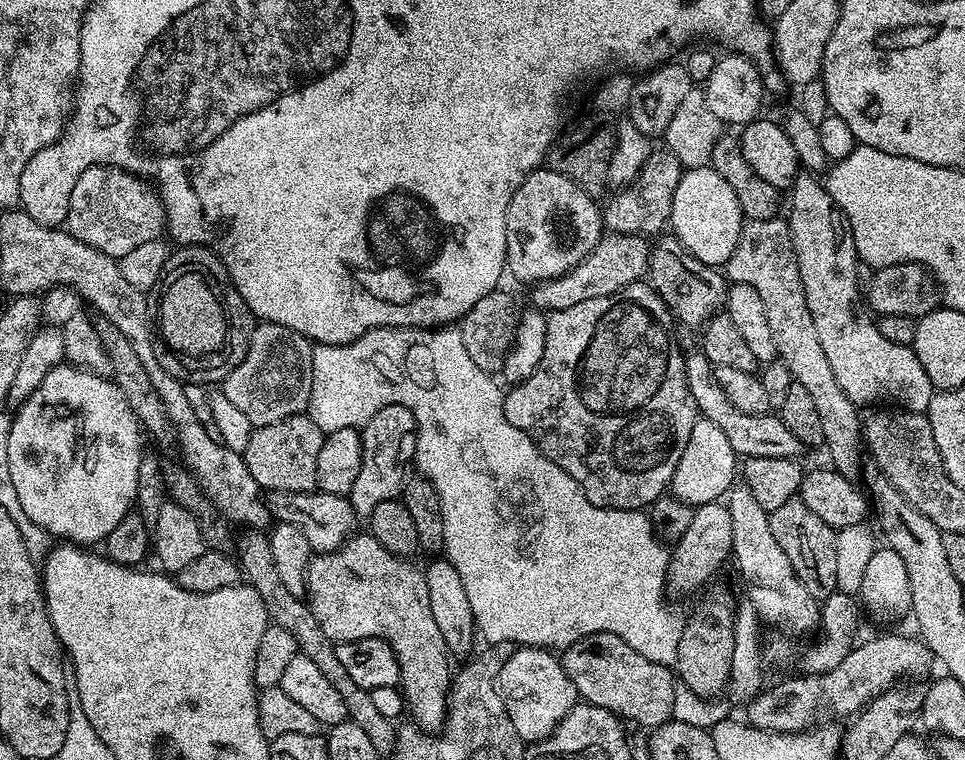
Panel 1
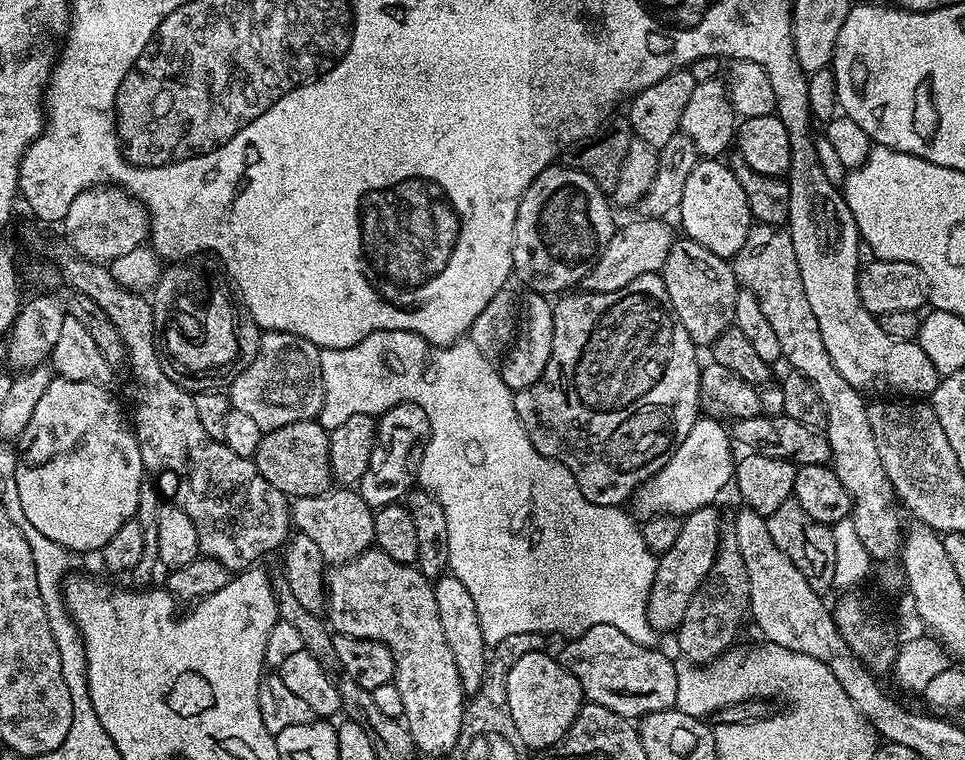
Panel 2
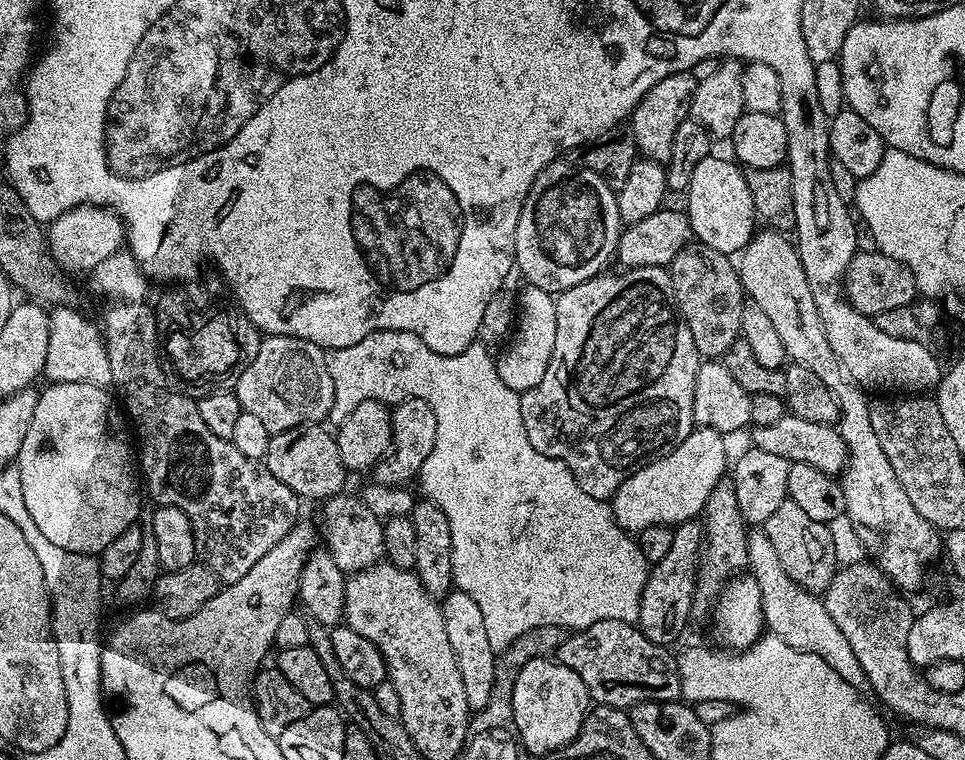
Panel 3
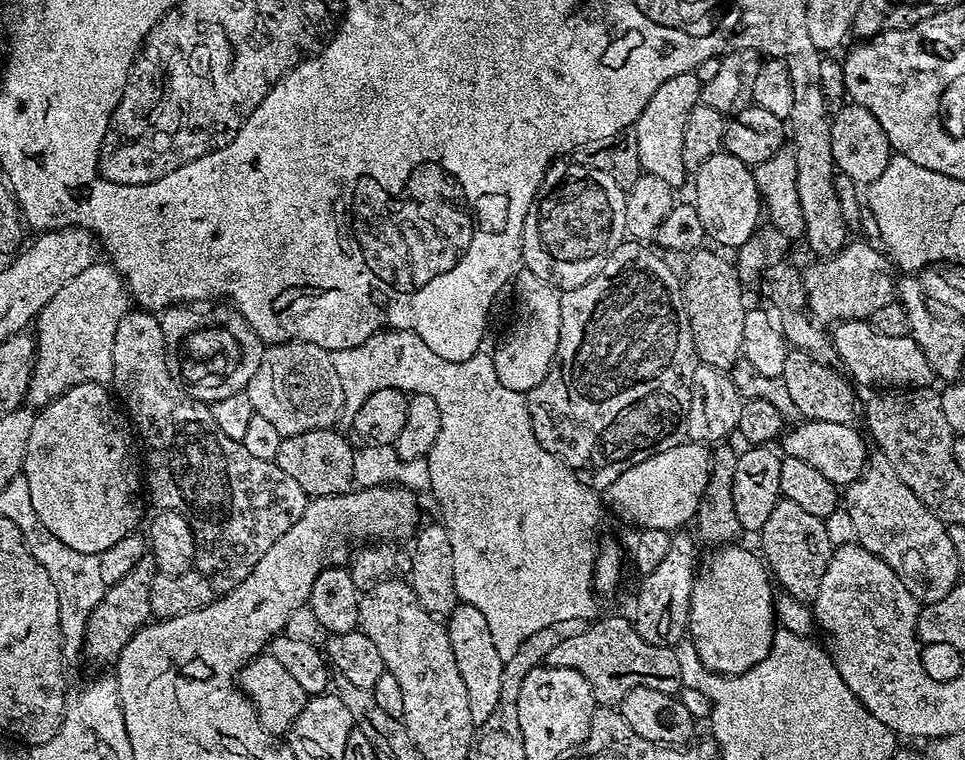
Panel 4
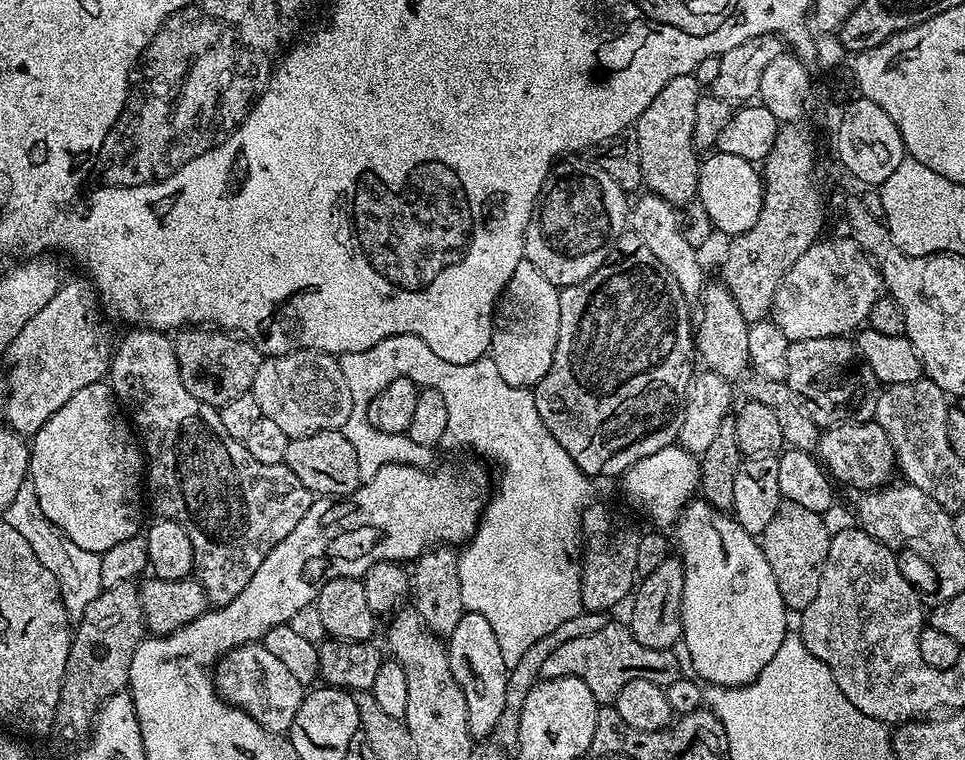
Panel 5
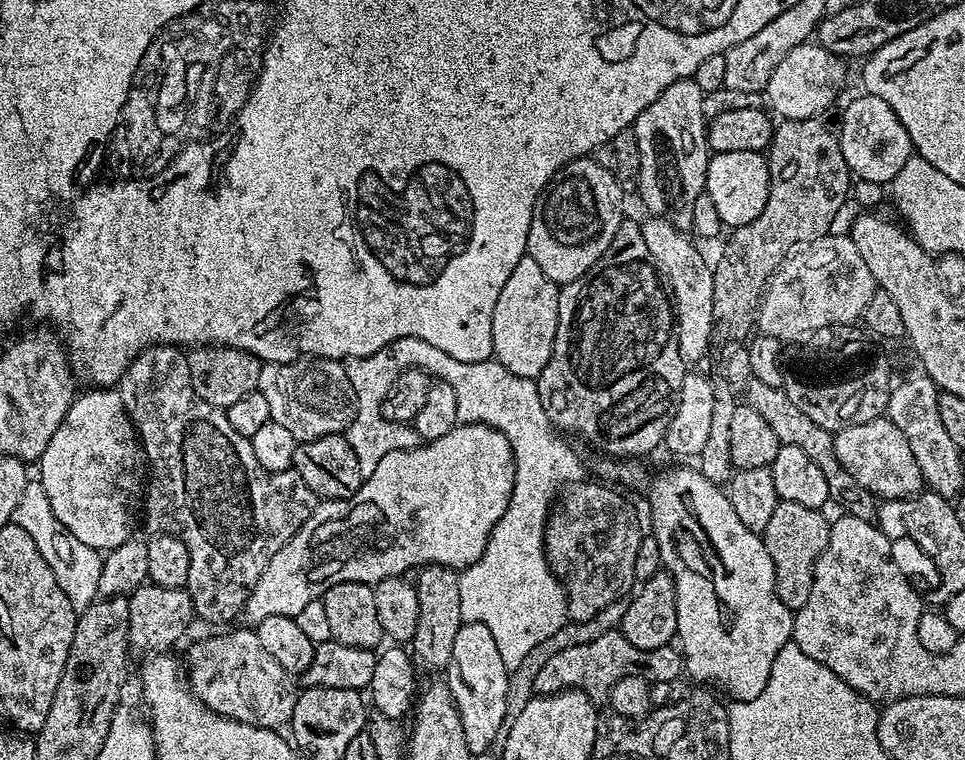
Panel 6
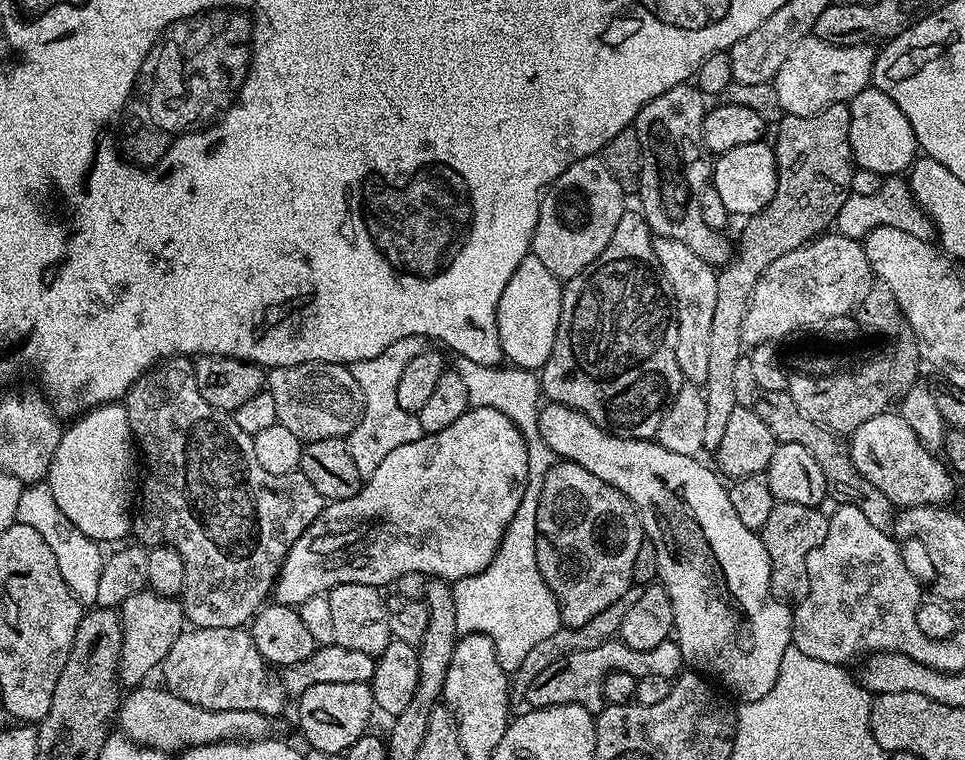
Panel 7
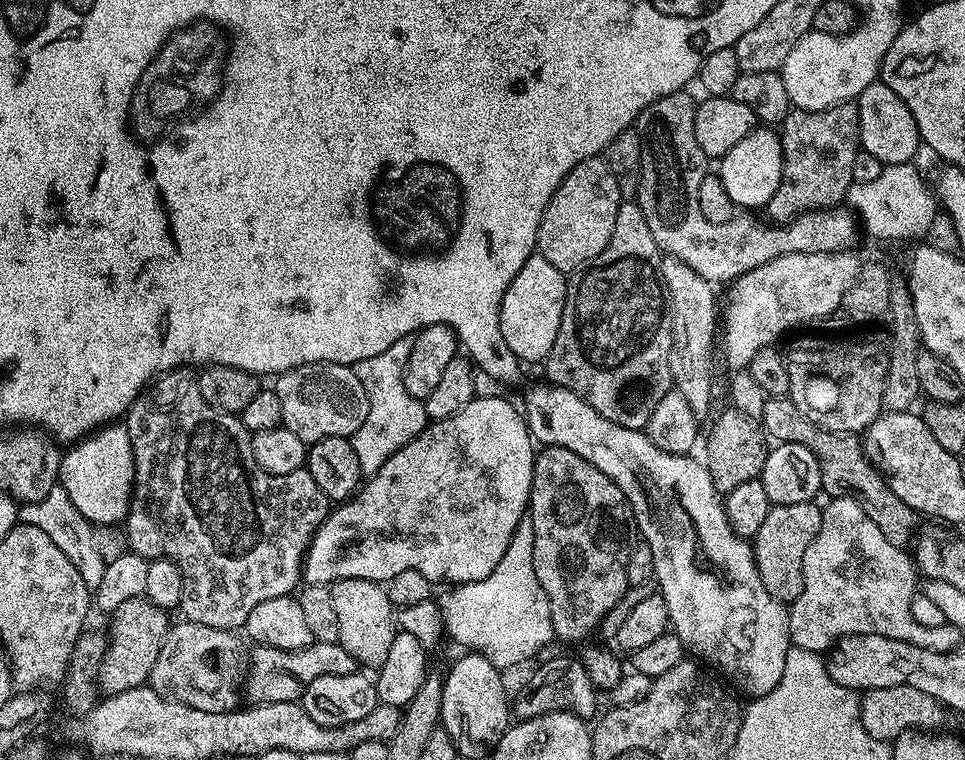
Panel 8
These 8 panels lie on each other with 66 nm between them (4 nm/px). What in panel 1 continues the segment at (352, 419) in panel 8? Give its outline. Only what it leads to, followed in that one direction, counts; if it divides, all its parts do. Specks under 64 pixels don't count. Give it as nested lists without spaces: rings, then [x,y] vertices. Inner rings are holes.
[[[260,322],[252,329],[252,337],[248,343],[247,361],[235,368],[222,382],[222,395],[230,398],[242,414],[251,418],[253,425],[273,424],[287,416],[299,416],[305,411],[312,397],[312,349],[313,341],[293,328]]]

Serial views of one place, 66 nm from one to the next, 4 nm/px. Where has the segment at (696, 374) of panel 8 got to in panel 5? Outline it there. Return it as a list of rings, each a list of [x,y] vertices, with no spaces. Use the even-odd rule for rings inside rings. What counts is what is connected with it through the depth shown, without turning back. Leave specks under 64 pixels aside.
[[[637,195],[630,208],[630,228],[642,238],[642,242],[646,242],[650,254],[654,254],[654,258],[658,258],[658,262],[662,262],[662,266],[666,266],[670,278],[674,278],[677,293],[681,297],[699,297],[706,283],[704,264],[700,261],[701,253],[698,249],[690,246],[690,242],[686,242],[677,209],[663,200],[661,196]]]

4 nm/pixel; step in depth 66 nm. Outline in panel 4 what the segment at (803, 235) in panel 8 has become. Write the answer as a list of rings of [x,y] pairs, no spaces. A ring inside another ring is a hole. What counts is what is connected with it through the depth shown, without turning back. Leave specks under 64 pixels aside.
[[[695,72],[686,74],[674,74],[658,90],[654,90],[653,96],[646,102],[646,110],[636,119],[634,131],[638,138],[638,158],[640,167],[645,173],[654,178],[662,178],[672,189],[679,189],[684,176],[689,175],[689,170],[683,164],[682,142],[685,137],[686,122],[690,118],[691,111],[696,104],[701,103],[700,79]]]

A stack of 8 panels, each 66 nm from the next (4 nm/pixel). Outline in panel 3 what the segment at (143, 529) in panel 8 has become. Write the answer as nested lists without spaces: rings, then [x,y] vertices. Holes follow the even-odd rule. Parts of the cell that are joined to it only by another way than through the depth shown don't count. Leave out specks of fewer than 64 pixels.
[[[116,302],[111,307],[104,316],[102,335],[104,343],[108,345],[112,384],[120,391],[118,396],[127,415],[132,415],[132,420],[136,423],[134,436],[137,441],[140,439],[138,468],[142,473],[147,495],[149,492],[156,499],[157,505],[178,506],[178,510],[182,510],[182,514],[190,518],[197,557],[210,570],[214,570],[216,577],[224,584],[238,582],[242,574],[250,574],[258,558],[264,557],[271,548],[278,546],[278,542],[282,542],[282,538],[286,538],[286,534],[290,534],[290,530],[296,527],[296,515],[300,512],[300,504],[302,505],[301,497],[296,496],[294,490],[286,486],[286,482],[274,478],[274,474],[270,474],[263,462],[246,458],[246,454],[235,448],[231,440],[218,438],[218,434],[214,434],[214,430],[206,426],[202,414],[198,414],[198,406],[193,397],[172,392],[168,385],[169,373],[162,363],[160,332],[156,329],[153,305],[148,302]]]

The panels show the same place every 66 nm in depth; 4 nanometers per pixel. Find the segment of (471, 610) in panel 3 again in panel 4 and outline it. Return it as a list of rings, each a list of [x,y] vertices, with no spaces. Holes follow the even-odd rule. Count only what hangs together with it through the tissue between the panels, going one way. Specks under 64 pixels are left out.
[[[463,602],[457,604],[451,616],[447,617],[446,627],[450,646],[454,650],[454,662],[458,662],[458,674],[466,686],[466,703],[470,705],[470,718],[473,725],[485,724],[498,710],[498,698],[502,694],[502,670],[504,660],[498,658],[498,649],[494,647],[494,638],[490,635],[490,625],[478,606]]]

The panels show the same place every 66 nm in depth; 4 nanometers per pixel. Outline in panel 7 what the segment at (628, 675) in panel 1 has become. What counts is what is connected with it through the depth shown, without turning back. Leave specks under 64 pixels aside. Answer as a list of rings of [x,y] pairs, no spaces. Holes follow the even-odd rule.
[[[617,638],[602,642],[602,646],[594,646],[594,650],[578,650],[574,654],[566,654],[550,662],[550,666],[546,666],[546,670],[541,670],[535,676],[534,682],[530,682],[523,699],[528,703],[529,709],[577,704],[586,711],[596,714],[602,707],[604,677],[609,676],[610,673],[625,672],[637,678],[653,676],[672,680],[680,675],[684,667],[682,650],[675,639],[669,638],[658,642],[654,650],[634,650]]]

